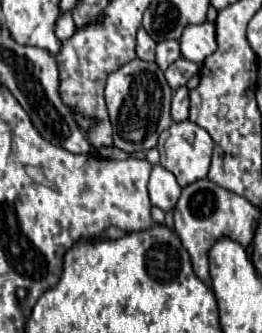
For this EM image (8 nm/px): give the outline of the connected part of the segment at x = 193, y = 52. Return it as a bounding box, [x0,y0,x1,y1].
[181,21,217,65]

